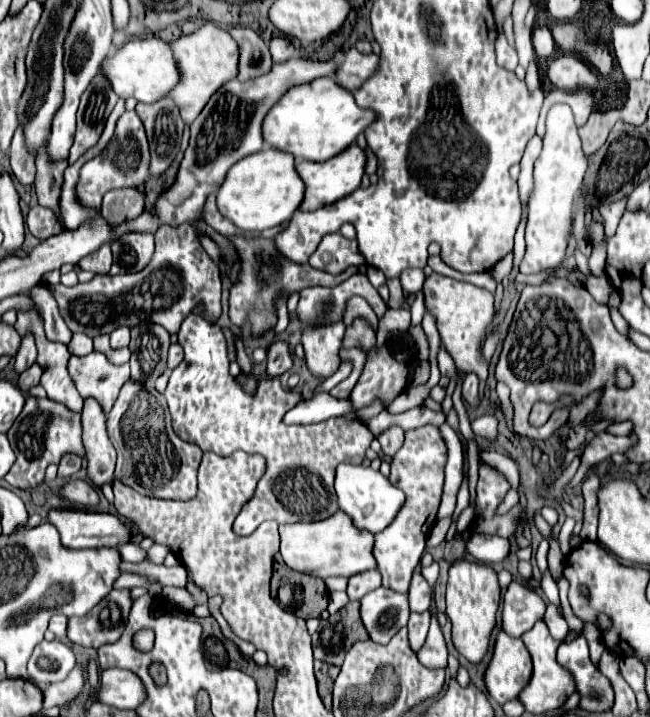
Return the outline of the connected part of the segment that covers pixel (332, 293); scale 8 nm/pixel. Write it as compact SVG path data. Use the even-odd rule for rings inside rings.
M361 273L345 279L337 287L307 287L301 291L301 299L297 305L297 317L301 323L335 323L341 321L341 313L345 309L345 301L351 295L361 295L373 307L377 317L383 317L387 311L387 303L381 299L377 289L369 283L369 279Z

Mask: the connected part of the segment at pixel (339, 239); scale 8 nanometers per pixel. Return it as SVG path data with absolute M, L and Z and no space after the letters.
M331 233L323 237L317 251L311 255L309 265L337 275L351 265L365 265L365 257L361 255L355 241L345 239L341 233Z

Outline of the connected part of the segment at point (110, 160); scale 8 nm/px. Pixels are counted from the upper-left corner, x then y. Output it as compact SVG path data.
M125 111L115 127L115 135L109 141L109 145L105 147L105 151L101 151L97 157L93 157L91 161L87 161L81 167L79 173L79 181L77 181L77 201L93 211L101 211L101 201L103 195L111 189L125 189L125 187L143 187L149 179L149 143L147 143L147 135L143 129L141 119L137 117L135 111Z

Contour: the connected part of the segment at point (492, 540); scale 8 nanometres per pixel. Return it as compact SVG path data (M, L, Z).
M471 535L467 541L467 551L479 561L487 565L499 565L507 559L511 549L509 539L497 537L497 535Z

